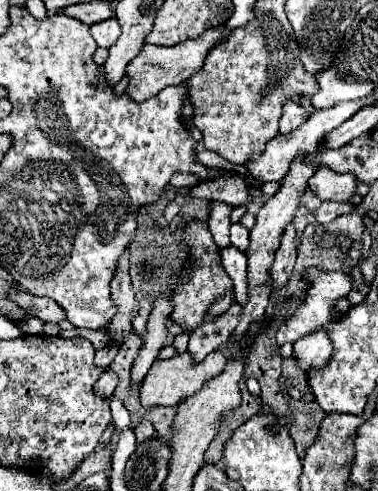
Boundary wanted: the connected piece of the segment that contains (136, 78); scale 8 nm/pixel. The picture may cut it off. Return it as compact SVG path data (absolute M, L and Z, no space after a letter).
M218 26L214 30L206 30L206 34L194 38L194 40L180 42L172 48L160 48L160 46L154 46L154 44L146 44L140 50L140 54L128 64L126 94L134 102L144 102L150 96L158 94L164 86L174 86L174 84L188 80L194 72L198 72L202 68L202 62L204 62L208 50L212 50L214 42L218 42L218 38L222 38L222 36L224 36L224 26Z

